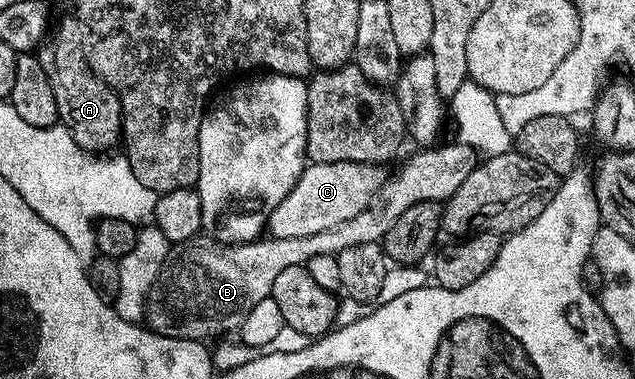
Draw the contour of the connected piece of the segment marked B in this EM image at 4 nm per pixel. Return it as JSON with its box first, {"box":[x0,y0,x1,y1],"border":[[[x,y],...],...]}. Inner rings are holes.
{"box":[147,145,478,340],"border":[[[455,145],[417,149],[417,154],[401,168],[400,175],[383,187],[384,203],[381,206],[369,206],[354,216],[354,220],[338,224],[336,230],[318,232],[305,238],[264,236],[241,246],[217,245],[212,240],[172,244],[165,258],[171,266],[167,267],[163,276],[156,278],[155,287],[147,297],[147,329],[171,338],[197,340],[216,338],[227,330],[239,331],[250,308],[254,308],[258,300],[271,298],[274,280],[278,280],[285,268],[304,266],[311,257],[319,254],[338,255],[354,245],[380,242],[406,208],[414,208],[414,204],[419,202],[446,203],[478,165],[477,151],[471,146]]]}

